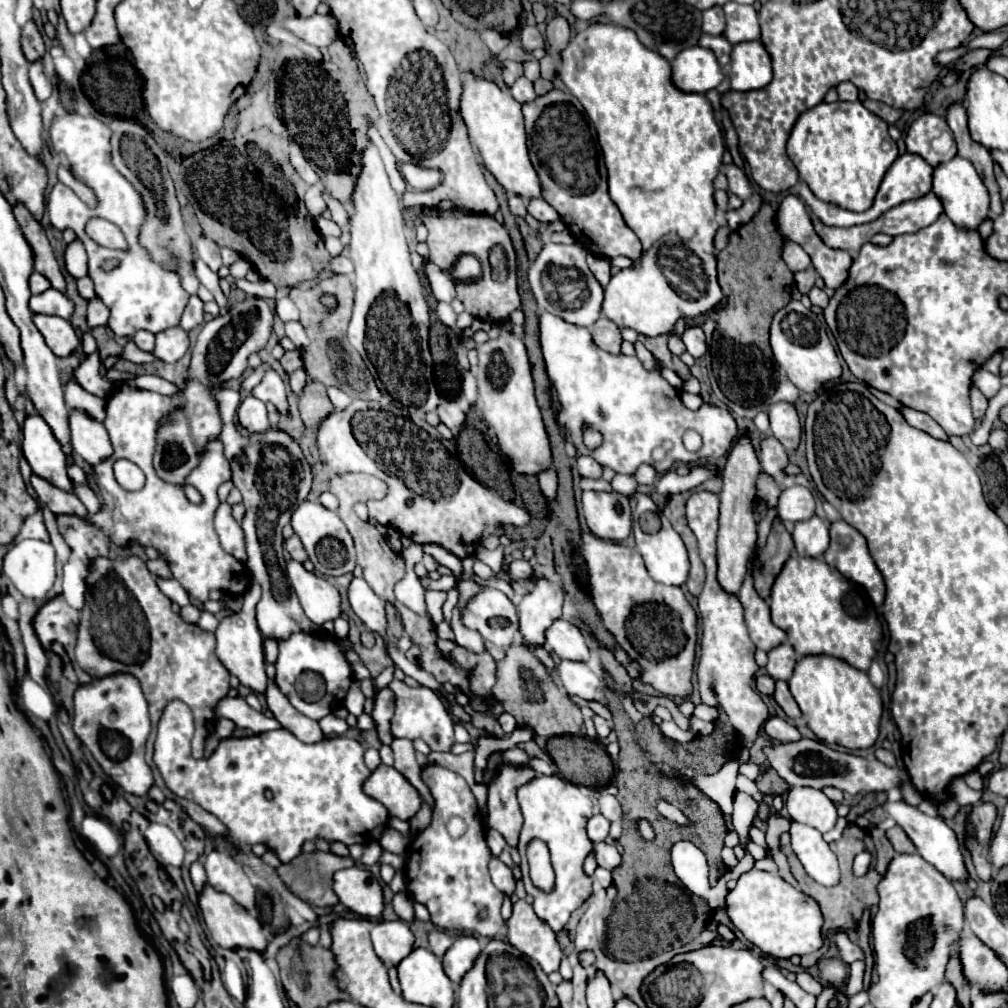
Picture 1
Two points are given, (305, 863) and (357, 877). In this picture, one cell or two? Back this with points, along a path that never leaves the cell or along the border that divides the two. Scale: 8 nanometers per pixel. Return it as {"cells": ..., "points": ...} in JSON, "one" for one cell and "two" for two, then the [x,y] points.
{"cells":"two","points":[[339,902],[339,898],[338,896],[336,896],[336,893],[333,889],[333,875],[338,870],[343,870],[344,868],[351,868],[355,865]]}

